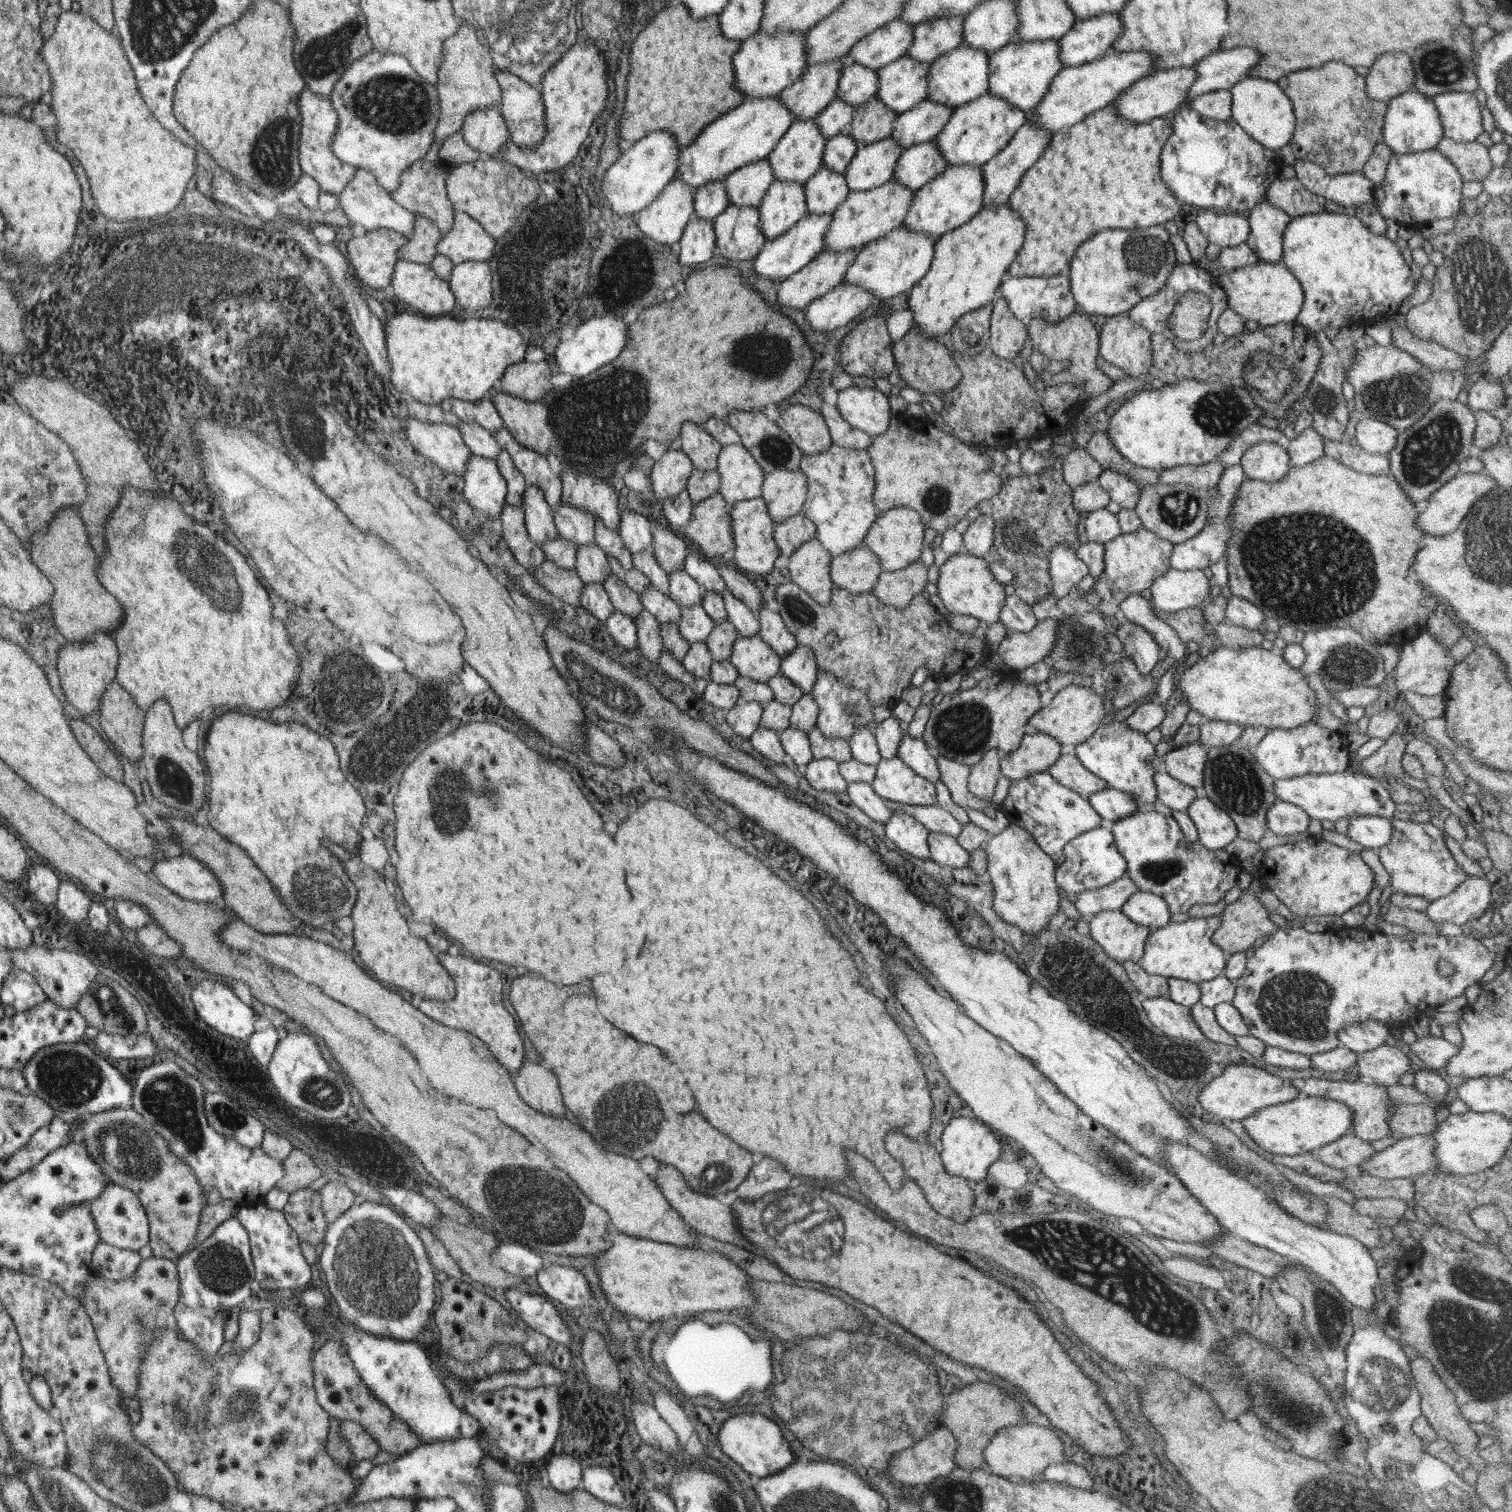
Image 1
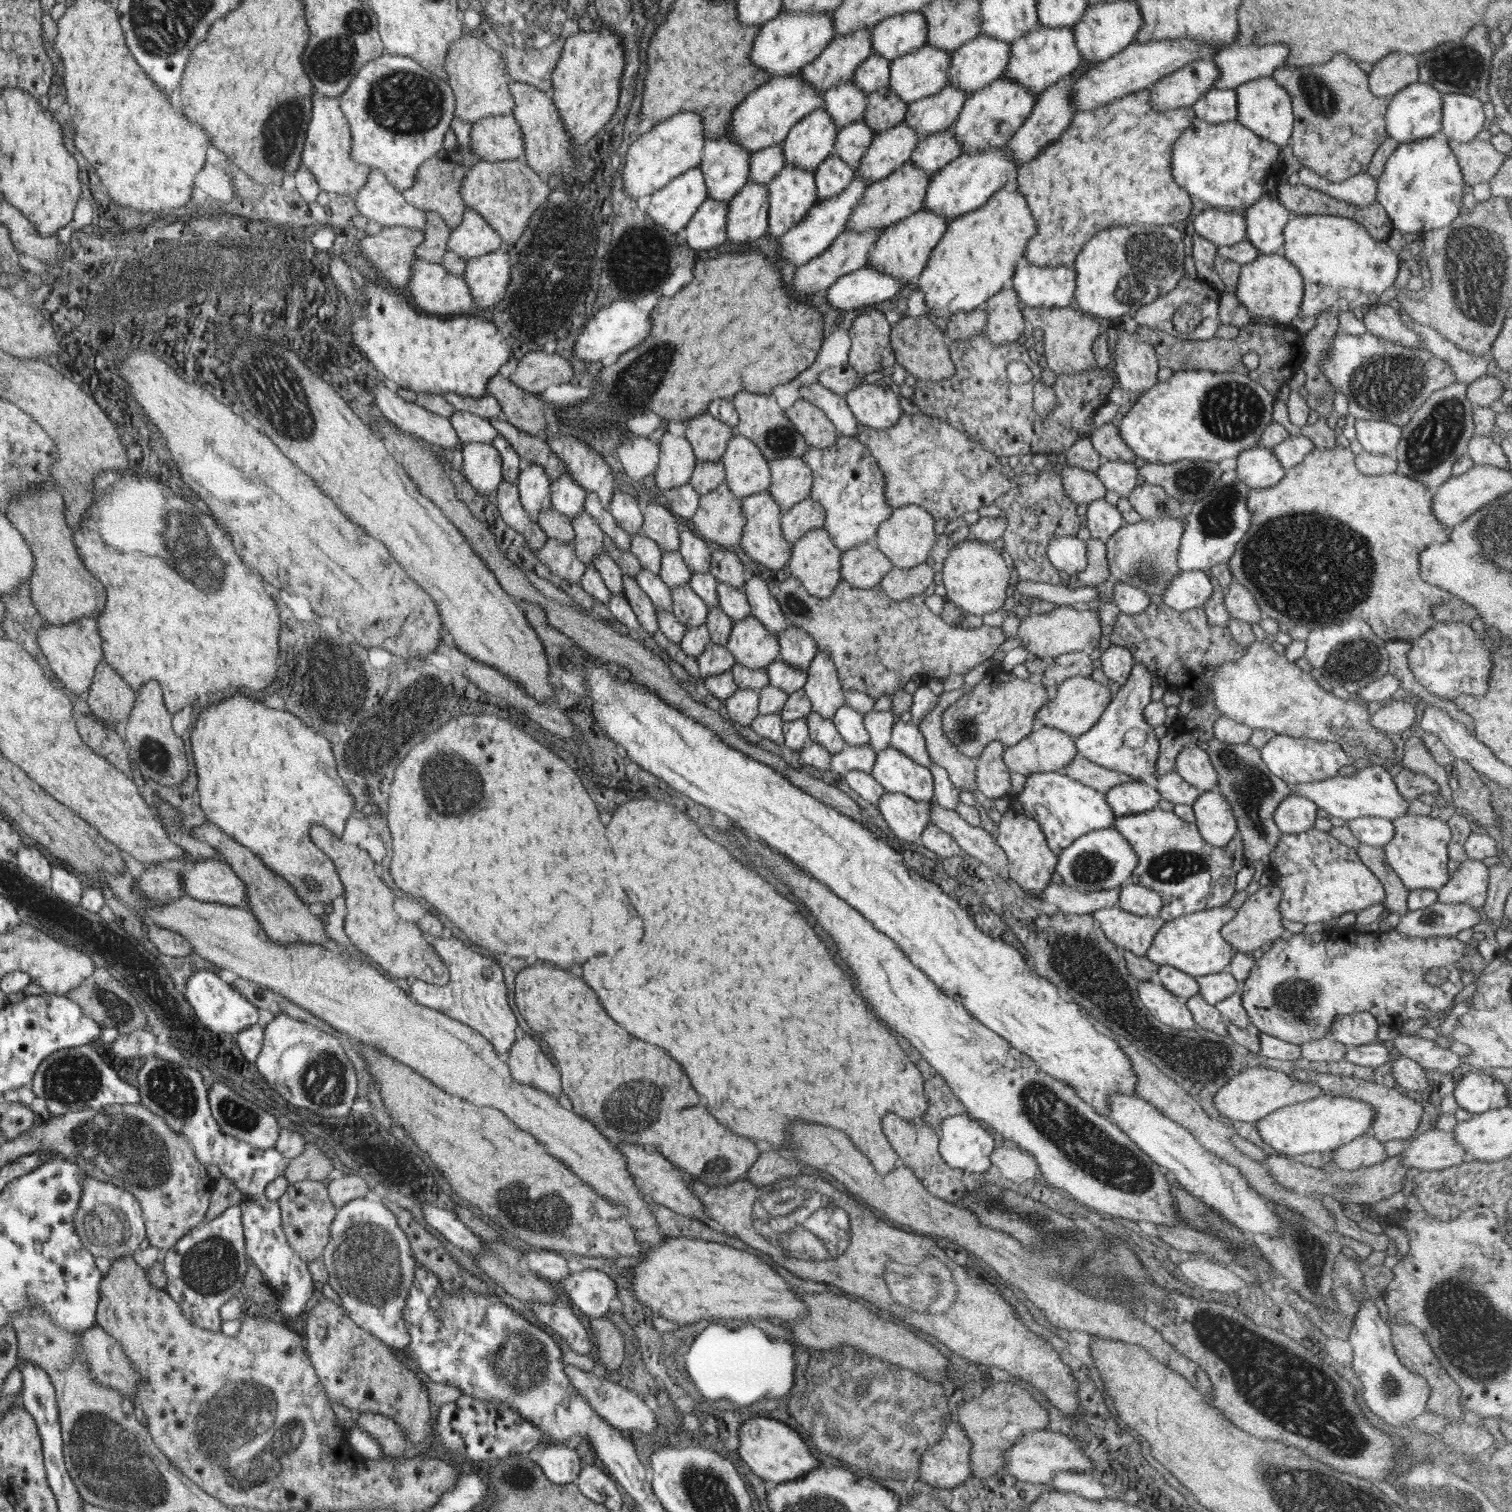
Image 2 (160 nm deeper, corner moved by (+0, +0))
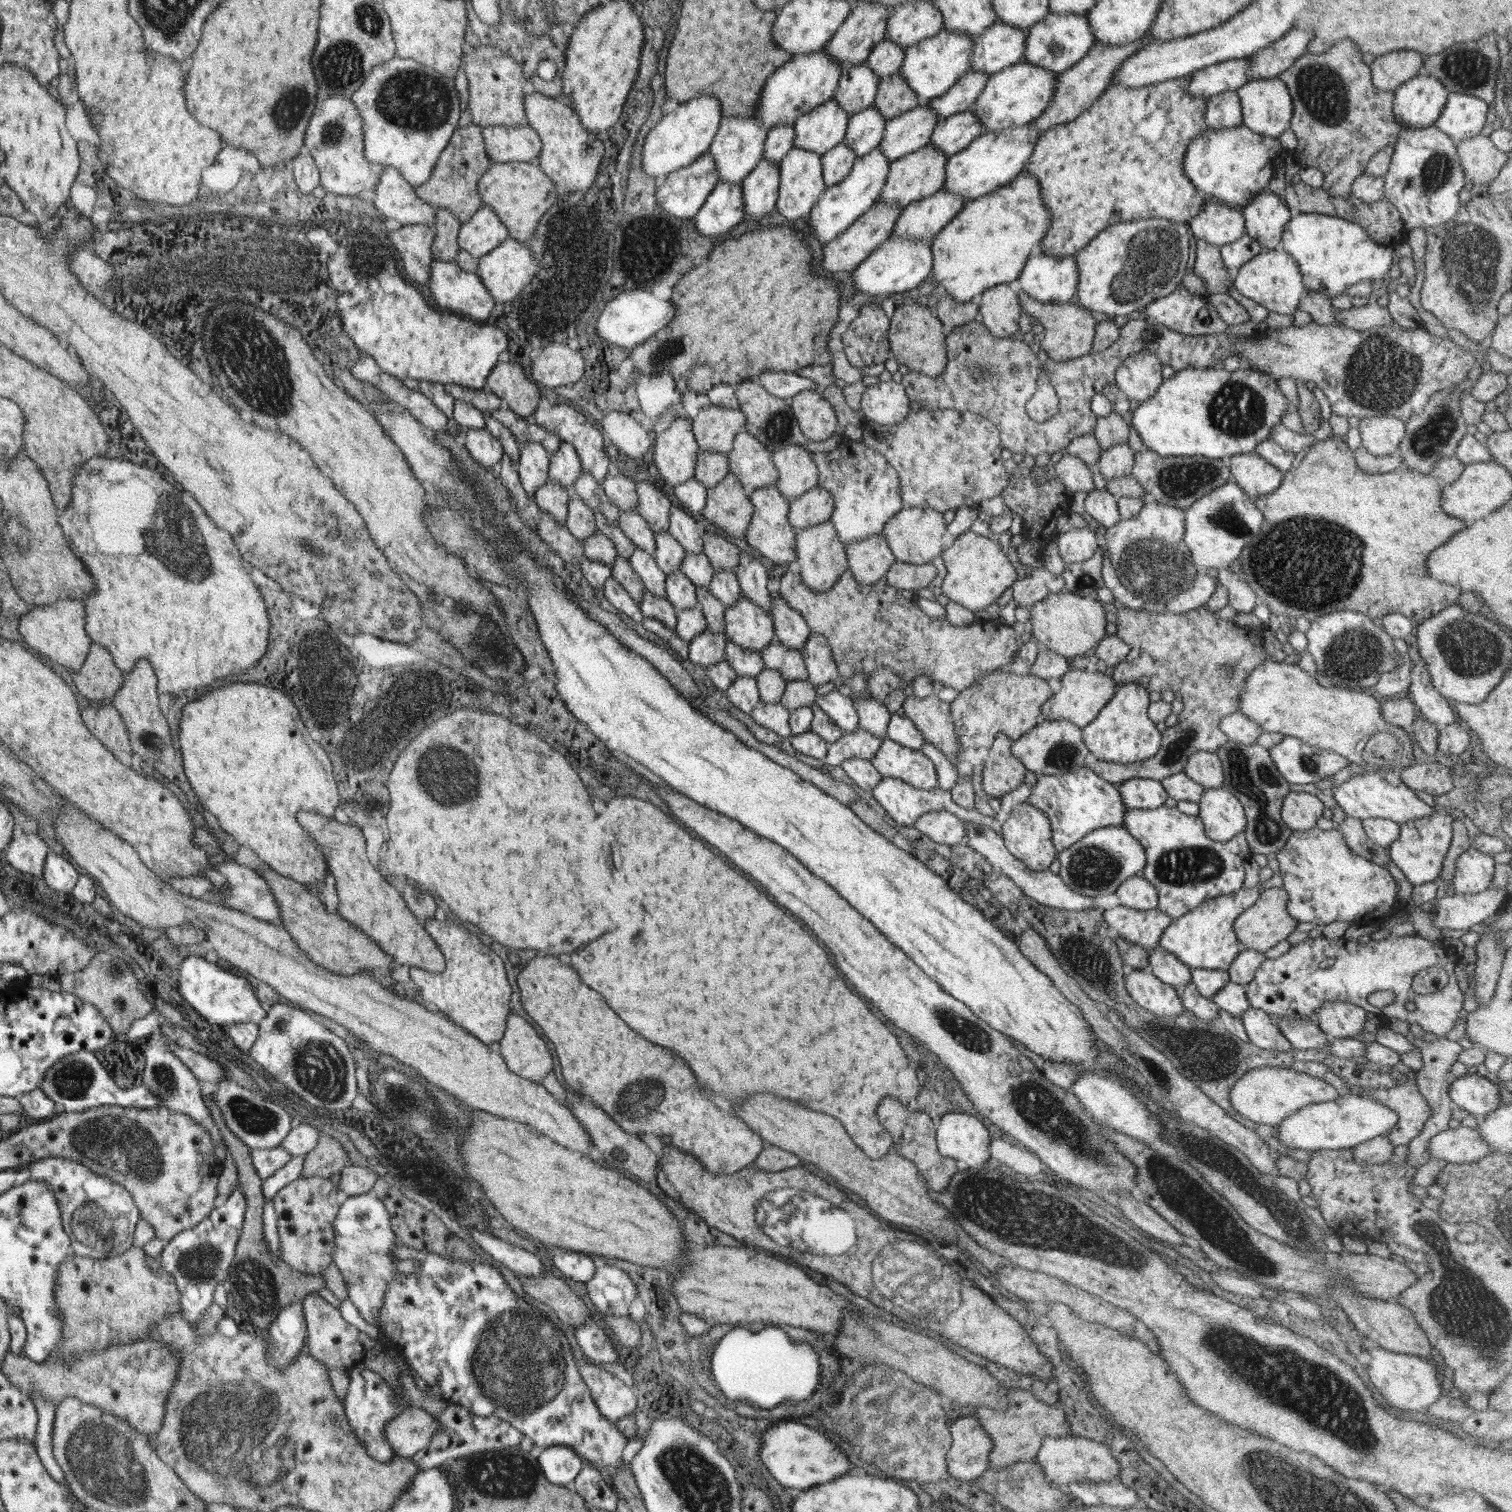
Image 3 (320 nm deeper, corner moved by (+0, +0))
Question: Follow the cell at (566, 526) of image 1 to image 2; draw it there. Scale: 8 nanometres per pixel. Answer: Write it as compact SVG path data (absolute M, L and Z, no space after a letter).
M566 468L550 485L551 506L571 520L584 509L587 492L582 488Z

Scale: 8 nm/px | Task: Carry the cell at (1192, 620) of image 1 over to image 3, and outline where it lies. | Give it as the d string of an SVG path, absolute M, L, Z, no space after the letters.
M1126 608L1118 610L1117 616L1115 635L1130 645L1130 652L1116 666L1114 683L1120 688L1128 683L1138 682L1147 688L1149 693L1172 690L1176 696L1180 696L1184 709L1179 714L1178 722L1161 732L1161 745L1155 755L1132 764L1098 761L1090 768L1094 769L1100 778L1117 786L1131 778L1151 778L1161 781L1167 776L1182 772L1191 754L1202 750L1216 753L1222 745L1228 744L1229 738L1220 728L1221 718L1239 710L1241 692L1245 690L1246 679L1270 655L1263 647L1263 630L1260 627L1240 627L1235 622L1213 616L1206 608L1178 613L1166 610L1165 614Z

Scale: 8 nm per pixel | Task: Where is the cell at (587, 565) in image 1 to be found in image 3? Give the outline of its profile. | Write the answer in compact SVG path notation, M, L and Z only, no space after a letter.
M574 492L568 503L566 526L570 534L581 543L598 530L594 510Z

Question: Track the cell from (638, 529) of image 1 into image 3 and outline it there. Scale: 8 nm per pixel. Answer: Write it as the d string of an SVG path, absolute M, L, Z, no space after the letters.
M615 469L612 474L605 476L602 485L606 496L608 496L620 511L637 508L636 482L631 477L622 474L622 470Z

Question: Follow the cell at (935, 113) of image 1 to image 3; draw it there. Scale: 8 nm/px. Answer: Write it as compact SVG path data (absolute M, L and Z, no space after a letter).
M971 70L956 82L944 95L928 101L936 114L936 120L946 120L958 112L966 112L984 91L989 76Z

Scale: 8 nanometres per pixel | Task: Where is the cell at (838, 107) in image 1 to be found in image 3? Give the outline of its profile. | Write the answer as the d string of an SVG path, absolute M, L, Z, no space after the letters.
M866 63L845 68L838 89L832 100L841 104L842 110L852 116L874 106L880 79L866 66Z

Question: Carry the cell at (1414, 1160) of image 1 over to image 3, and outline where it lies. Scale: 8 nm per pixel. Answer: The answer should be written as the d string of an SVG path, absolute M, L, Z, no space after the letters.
M1449 1127L1434 1136L1428 1144L1429 1156L1448 1164L1476 1162L1491 1153L1490 1144L1483 1139L1477 1127Z

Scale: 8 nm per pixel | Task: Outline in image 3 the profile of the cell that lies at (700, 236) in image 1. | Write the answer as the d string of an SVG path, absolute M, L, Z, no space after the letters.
M742 184L719 185L712 190L702 209L694 217L694 226L701 235L718 237L745 218Z

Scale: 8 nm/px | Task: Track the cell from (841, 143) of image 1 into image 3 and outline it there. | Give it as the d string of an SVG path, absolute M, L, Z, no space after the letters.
M874 106L851 116L844 142L857 156L878 148L884 135L886 121Z

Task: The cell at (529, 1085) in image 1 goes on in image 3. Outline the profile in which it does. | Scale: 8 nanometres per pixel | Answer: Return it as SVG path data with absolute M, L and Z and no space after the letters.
M518 1014L508 1017L508 1028L500 1040L500 1054L516 1075L541 1083L552 1068L552 1054L538 1032Z

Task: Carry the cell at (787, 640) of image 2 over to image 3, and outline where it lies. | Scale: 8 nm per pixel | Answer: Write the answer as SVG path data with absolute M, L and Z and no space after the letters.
M779 594L772 596L771 618L776 640L788 648L801 651L806 639L810 636L811 628L805 618L782 600Z

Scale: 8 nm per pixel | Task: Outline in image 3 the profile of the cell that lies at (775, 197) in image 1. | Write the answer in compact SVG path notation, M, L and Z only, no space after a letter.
M792 147L779 162L780 185L778 190L777 208L787 220L804 218L827 190L823 179L822 159L818 153Z

